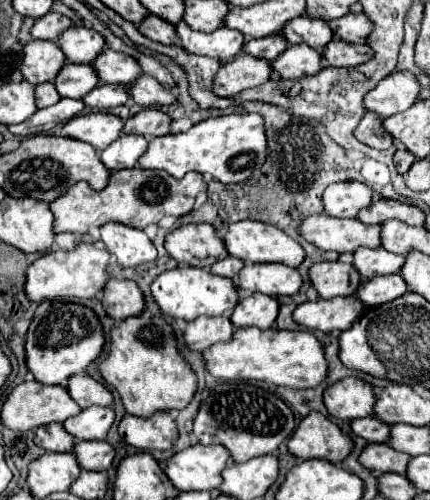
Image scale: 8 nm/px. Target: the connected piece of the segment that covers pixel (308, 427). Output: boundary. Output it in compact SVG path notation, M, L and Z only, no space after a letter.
M310 411L288 441L290 453L300 459L328 459L340 465L354 449L352 437L344 435L336 423L318 411Z

